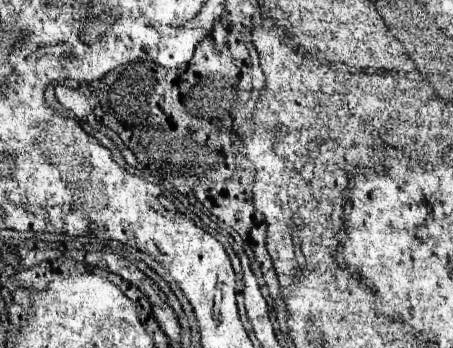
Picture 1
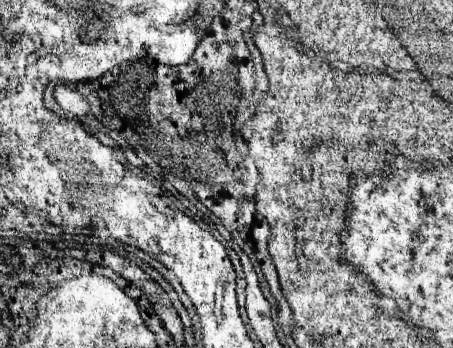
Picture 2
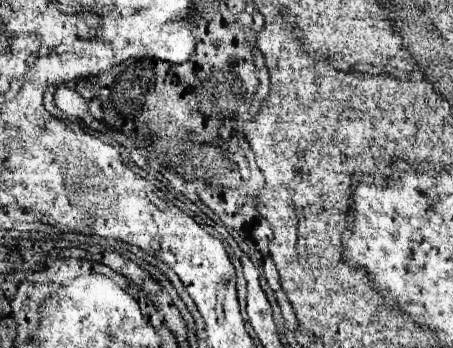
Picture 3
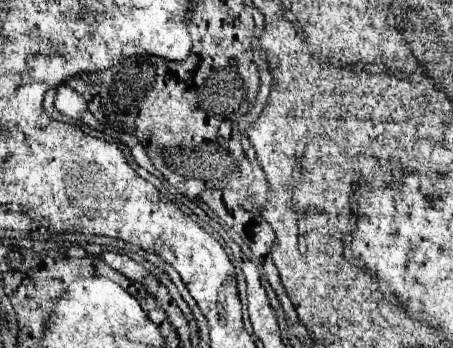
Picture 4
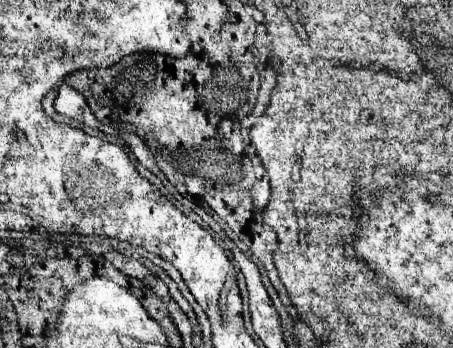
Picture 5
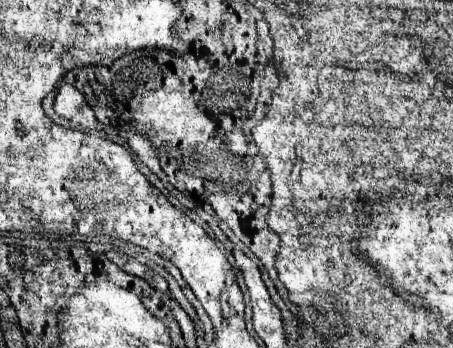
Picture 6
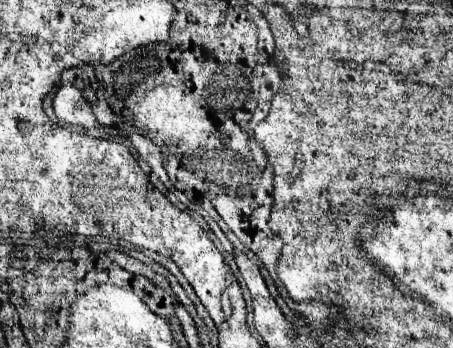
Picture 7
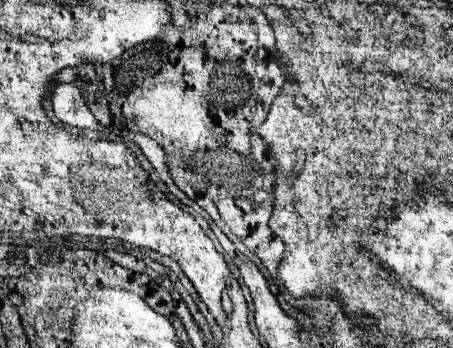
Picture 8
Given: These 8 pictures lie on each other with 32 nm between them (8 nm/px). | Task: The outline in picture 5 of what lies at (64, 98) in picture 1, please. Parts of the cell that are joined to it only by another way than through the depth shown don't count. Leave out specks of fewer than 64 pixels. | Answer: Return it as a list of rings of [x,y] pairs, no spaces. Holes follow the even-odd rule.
[[[62,84],[58,88],[58,96],[56,96],[54,108],[56,108],[58,114],[62,114],[62,116],[66,116],[70,120],[82,122],[84,126],[88,126],[92,130],[100,130],[102,128],[102,124],[90,112],[84,96],[80,92],[76,92],[74,88],[70,88],[68,84]]]

